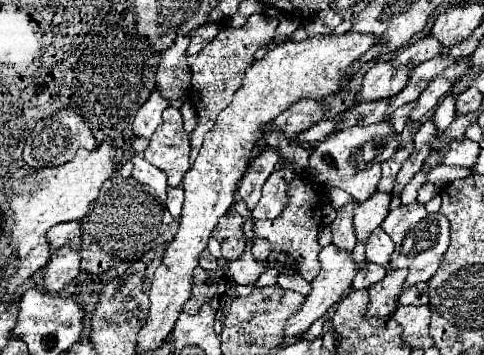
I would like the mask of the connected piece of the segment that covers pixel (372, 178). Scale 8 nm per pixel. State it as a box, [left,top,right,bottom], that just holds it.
[309,124,399,202]

